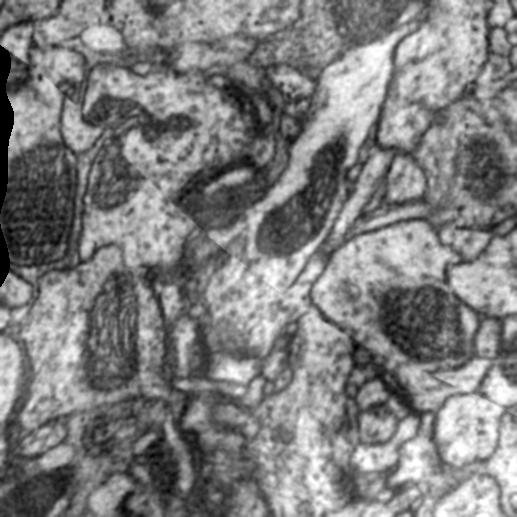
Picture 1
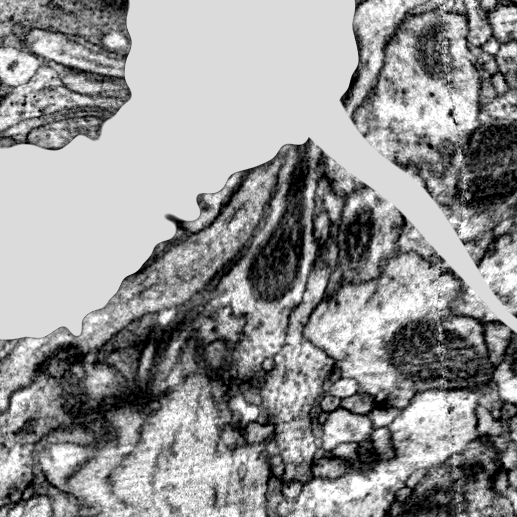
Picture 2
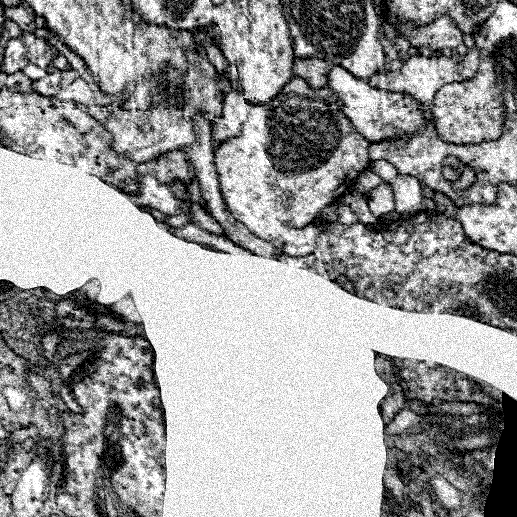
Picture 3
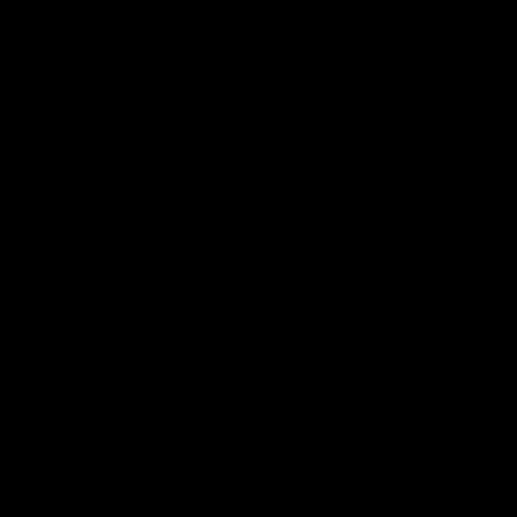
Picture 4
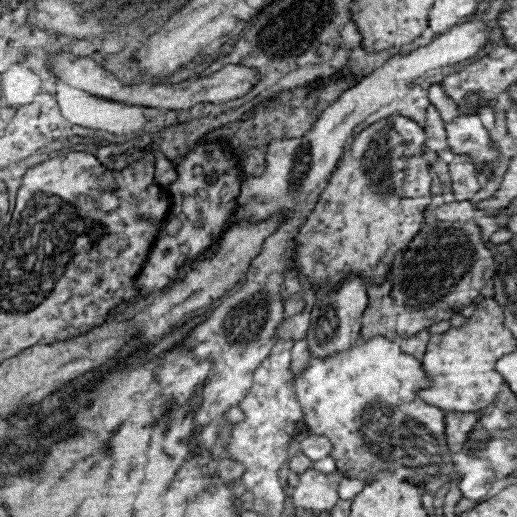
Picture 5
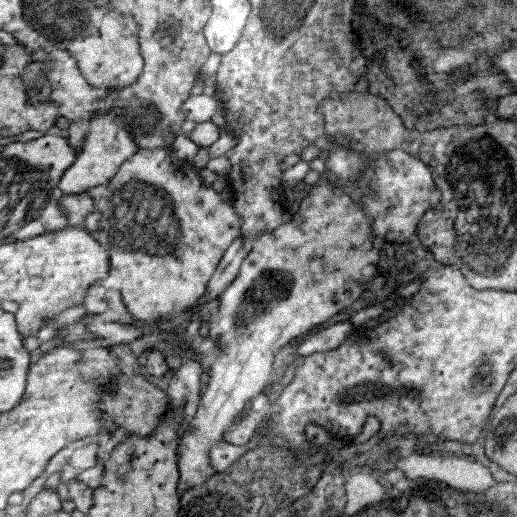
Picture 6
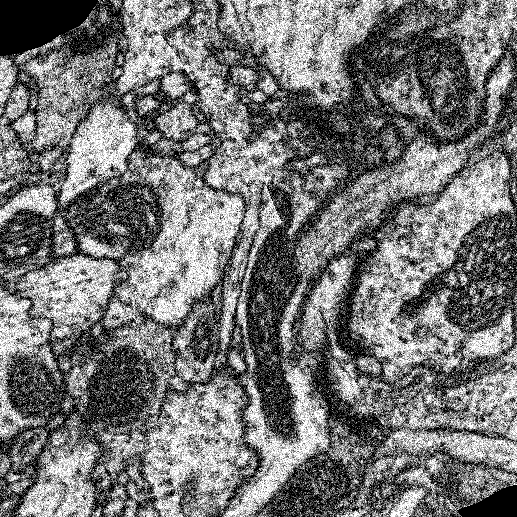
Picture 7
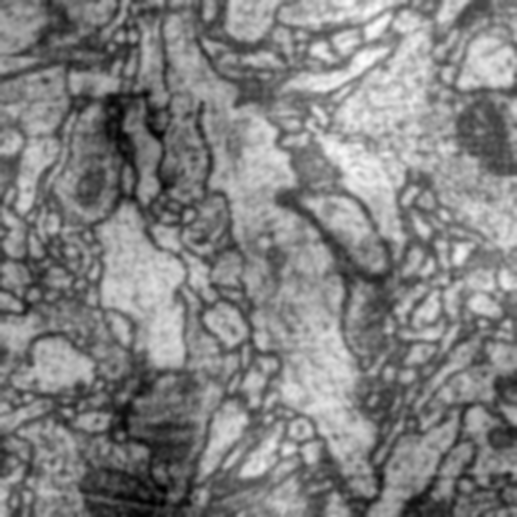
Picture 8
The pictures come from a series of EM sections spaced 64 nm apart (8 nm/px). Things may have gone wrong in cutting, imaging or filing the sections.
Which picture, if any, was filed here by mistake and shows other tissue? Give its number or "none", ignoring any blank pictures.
8

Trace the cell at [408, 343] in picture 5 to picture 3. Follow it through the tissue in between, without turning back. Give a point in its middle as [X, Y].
[236, 106]

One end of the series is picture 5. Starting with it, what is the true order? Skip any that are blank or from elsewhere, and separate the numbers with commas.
5, 2, 7, 1, 3, 6

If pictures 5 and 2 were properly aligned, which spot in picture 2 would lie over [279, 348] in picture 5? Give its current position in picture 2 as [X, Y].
[309, 292]

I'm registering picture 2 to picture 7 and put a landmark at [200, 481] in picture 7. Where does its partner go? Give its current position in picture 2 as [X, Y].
[421, 48]

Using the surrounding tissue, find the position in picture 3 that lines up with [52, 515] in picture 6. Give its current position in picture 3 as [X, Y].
[20, 57]

